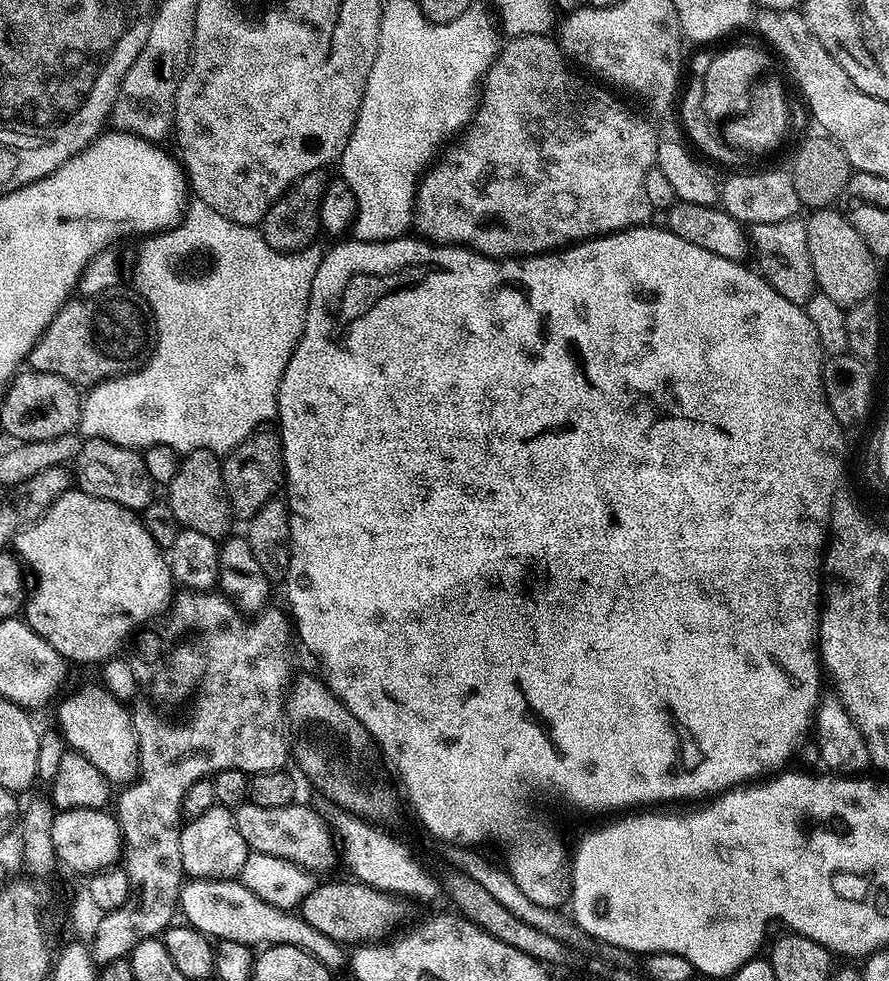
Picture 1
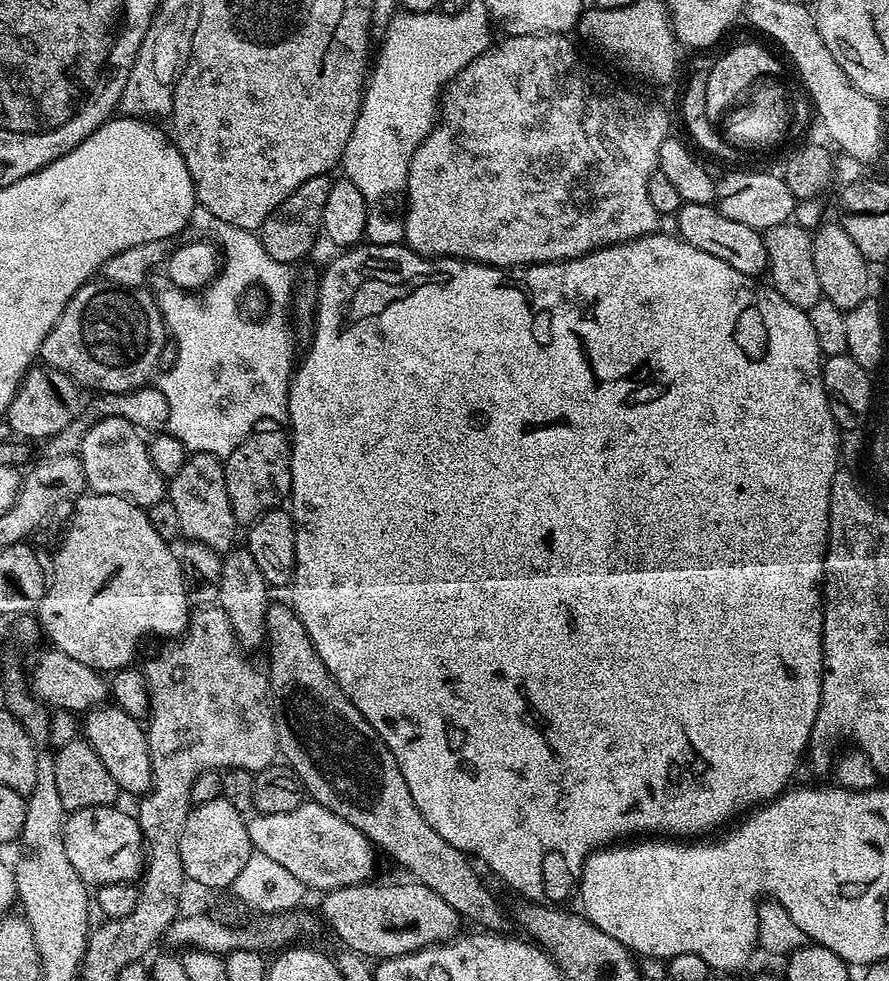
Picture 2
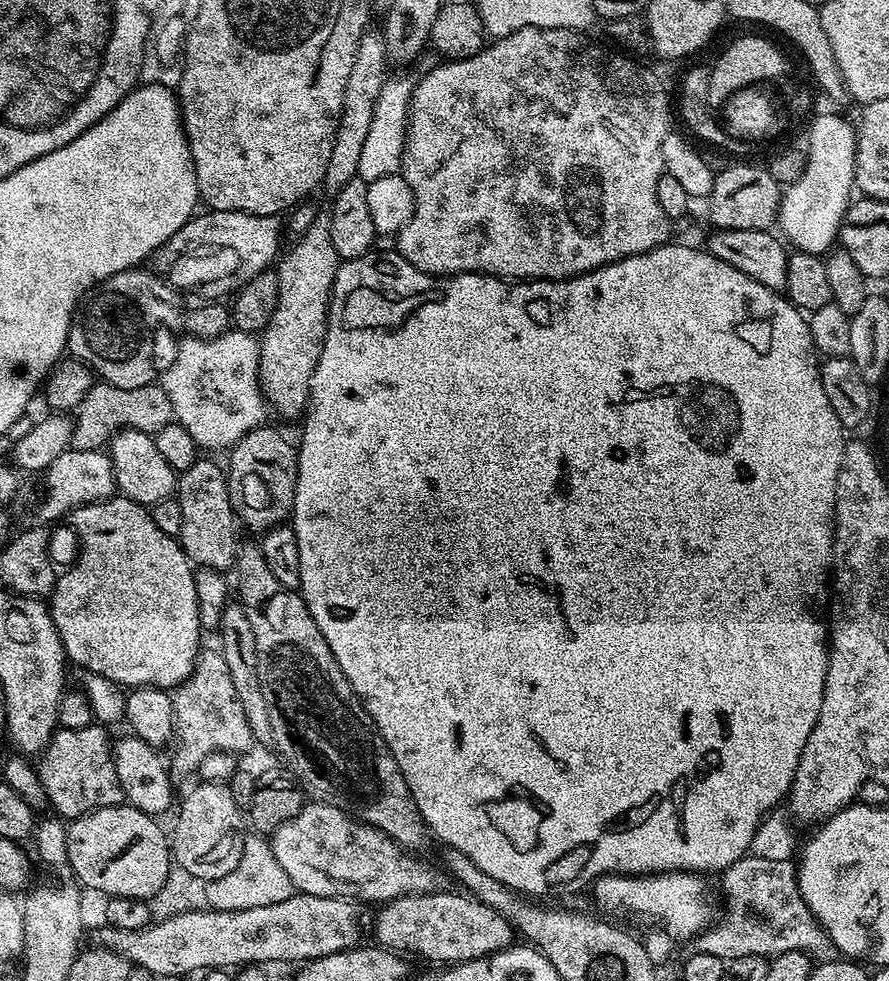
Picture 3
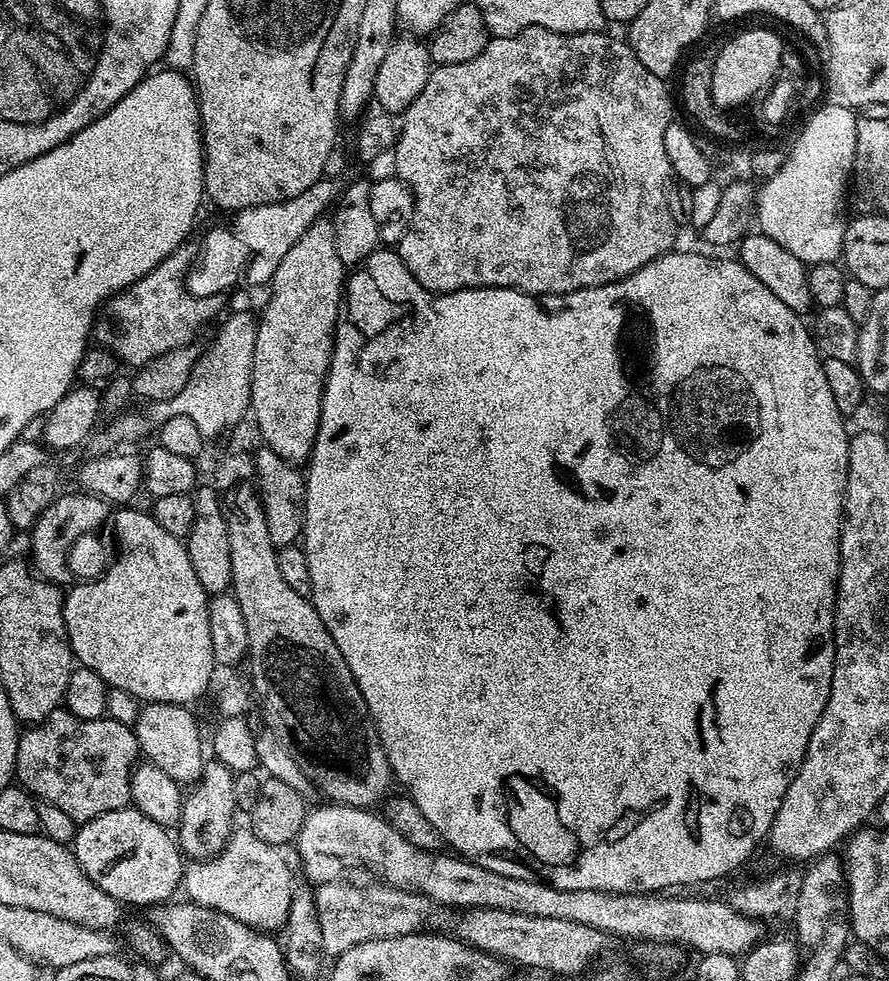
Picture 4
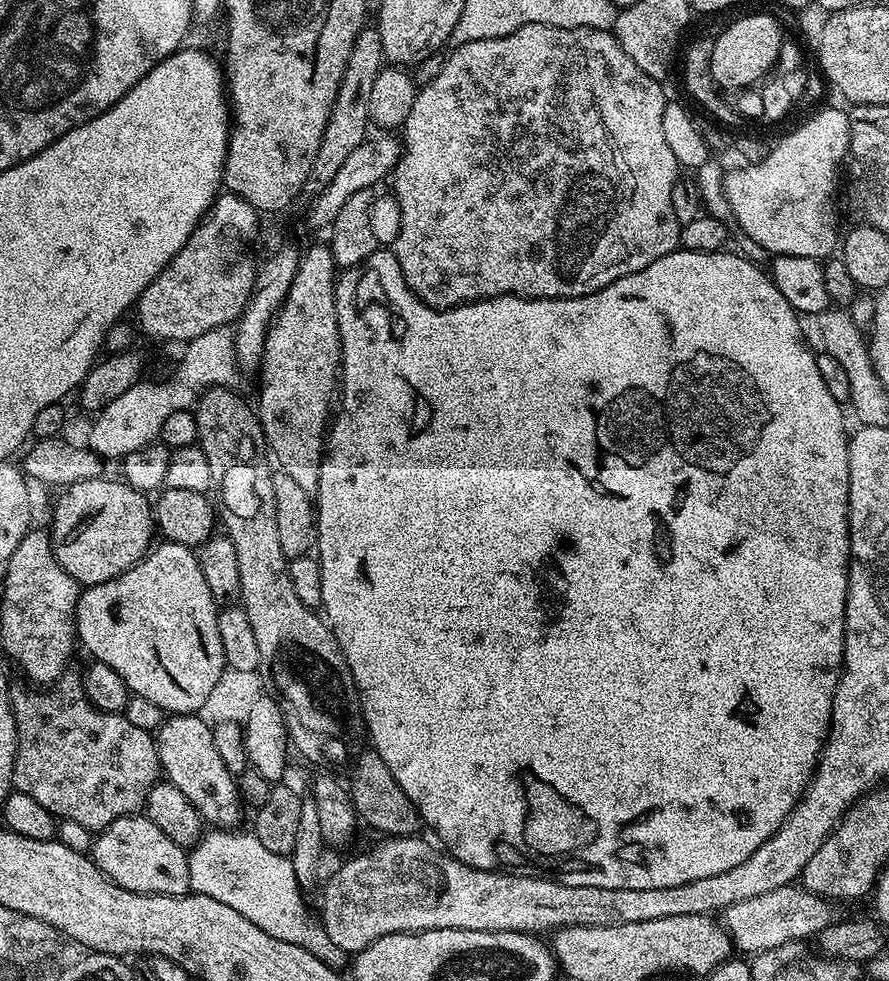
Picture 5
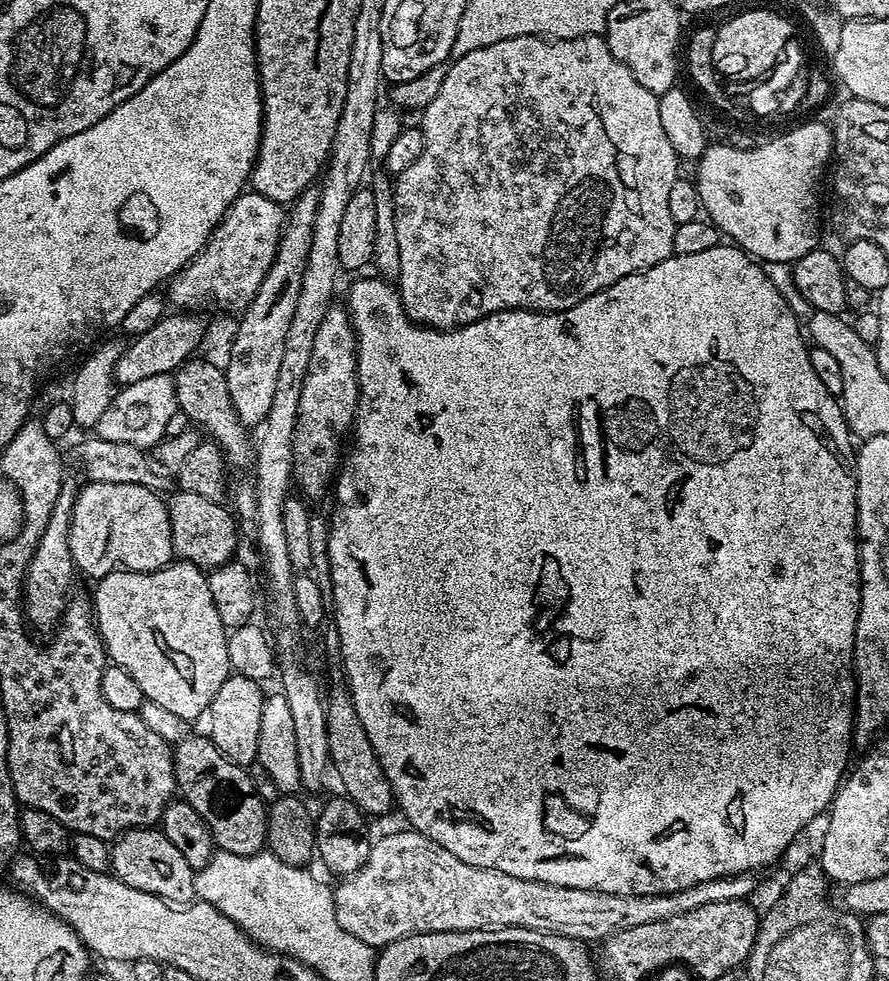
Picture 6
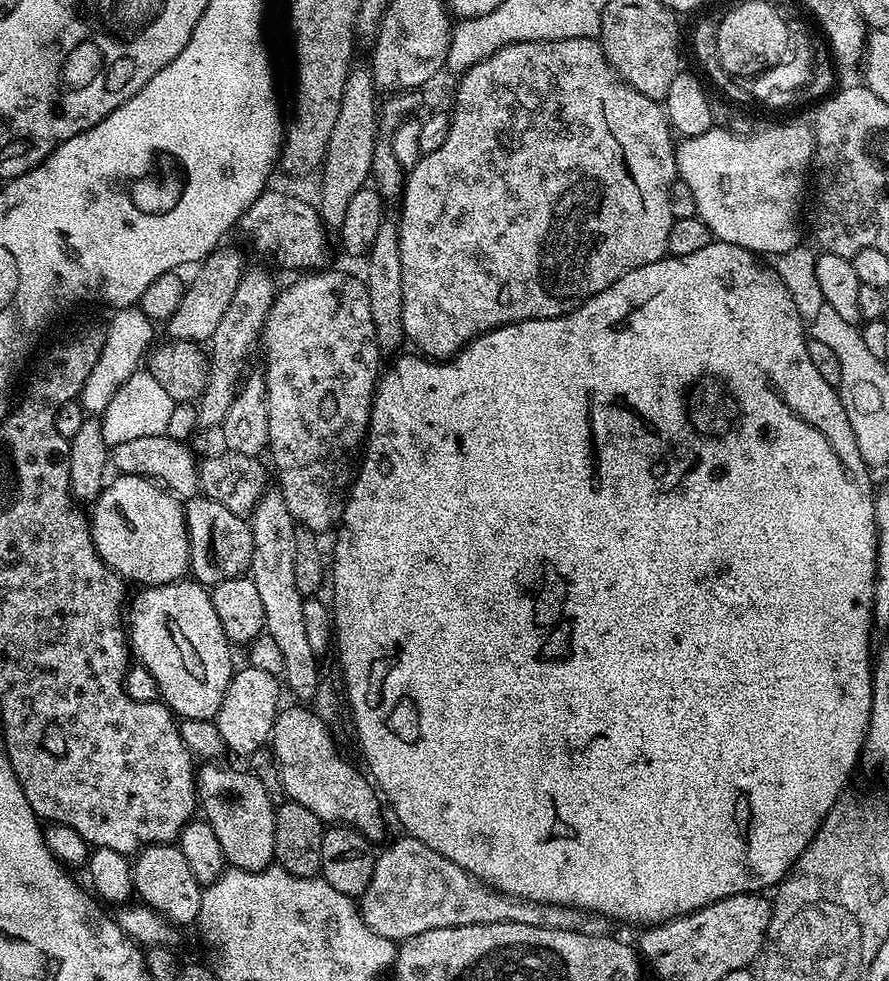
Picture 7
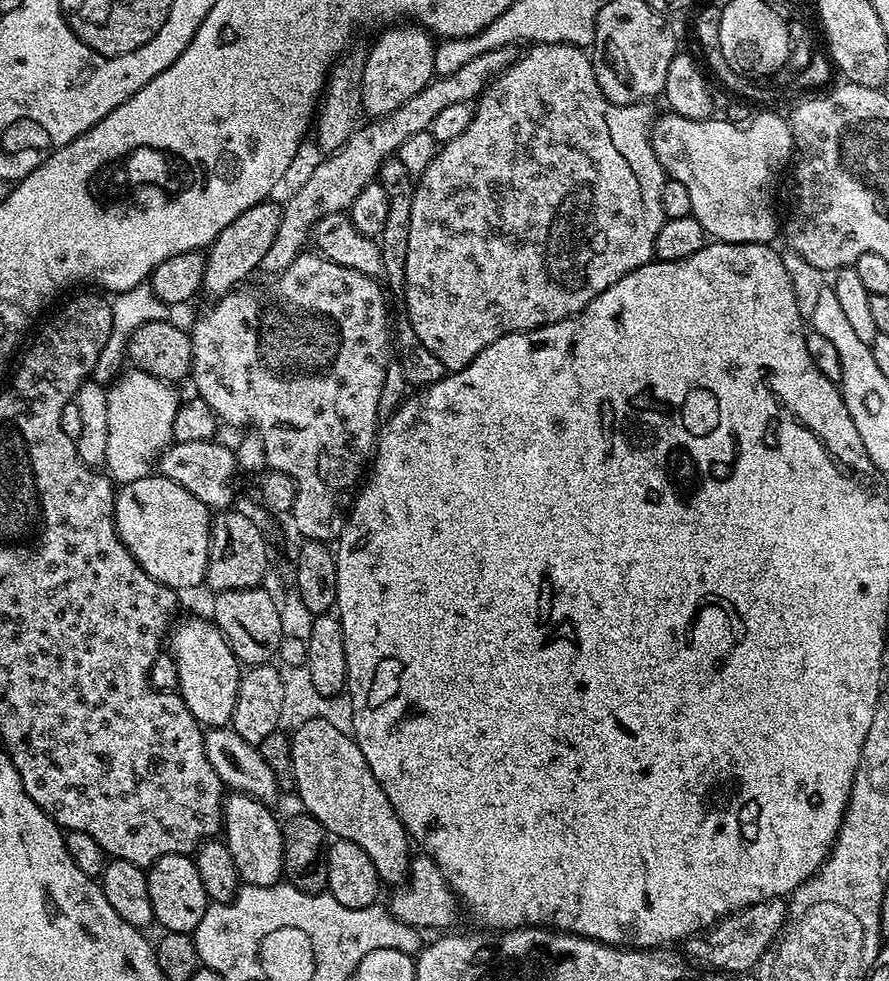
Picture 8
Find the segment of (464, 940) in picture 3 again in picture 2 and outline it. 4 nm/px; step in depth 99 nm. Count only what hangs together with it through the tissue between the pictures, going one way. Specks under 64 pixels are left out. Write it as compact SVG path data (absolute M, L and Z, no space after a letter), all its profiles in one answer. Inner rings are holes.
M413 880L396 884L356 884L325 893L320 906L321 919L332 928L347 949L370 959L405 956L418 949L455 939L462 918L434 890Z

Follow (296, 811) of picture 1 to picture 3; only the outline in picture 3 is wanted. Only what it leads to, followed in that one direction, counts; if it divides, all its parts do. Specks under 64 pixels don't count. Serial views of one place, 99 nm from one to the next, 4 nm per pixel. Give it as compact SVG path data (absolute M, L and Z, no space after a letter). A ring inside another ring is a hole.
M319 802L305 803L303 810L290 822L278 826L271 833L270 843L274 858L278 858L278 866L290 874L290 882L297 893L305 892L315 896L342 896L353 902L360 900L378 900L387 902L404 895L426 895L439 892L445 887L446 876L435 864L427 864L406 848L395 844L386 834L382 834L374 826L364 824L353 816L348 816L329 804Z

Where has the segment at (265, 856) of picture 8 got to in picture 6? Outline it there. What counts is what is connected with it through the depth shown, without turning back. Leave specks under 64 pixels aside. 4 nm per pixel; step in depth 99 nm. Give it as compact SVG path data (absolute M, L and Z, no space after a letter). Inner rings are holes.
M190 734L175 745L172 761L179 795L187 804L194 806L198 814L202 814L206 826L210 826L210 834L219 851L243 856L253 856L255 852L265 851L268 842L268 810L266 801L256 792L254 782L248 776L247 767L230 762L230 758L223 756L218 746L214 746L214 742L210 742L203 734Z

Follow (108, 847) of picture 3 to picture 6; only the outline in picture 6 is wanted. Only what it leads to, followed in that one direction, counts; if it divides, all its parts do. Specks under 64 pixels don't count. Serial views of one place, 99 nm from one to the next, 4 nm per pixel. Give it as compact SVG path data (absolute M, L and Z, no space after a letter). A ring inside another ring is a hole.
M159 827L132 828L129 832L121 832L111 850L111 875L126 882L126 886L134 886L134 890L154 894L177 906L187 906L196 900L196 872Z

